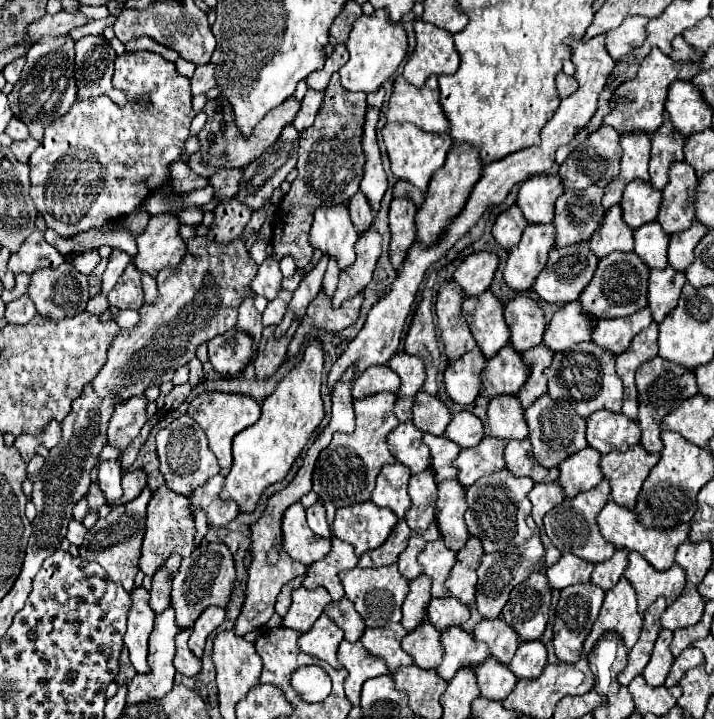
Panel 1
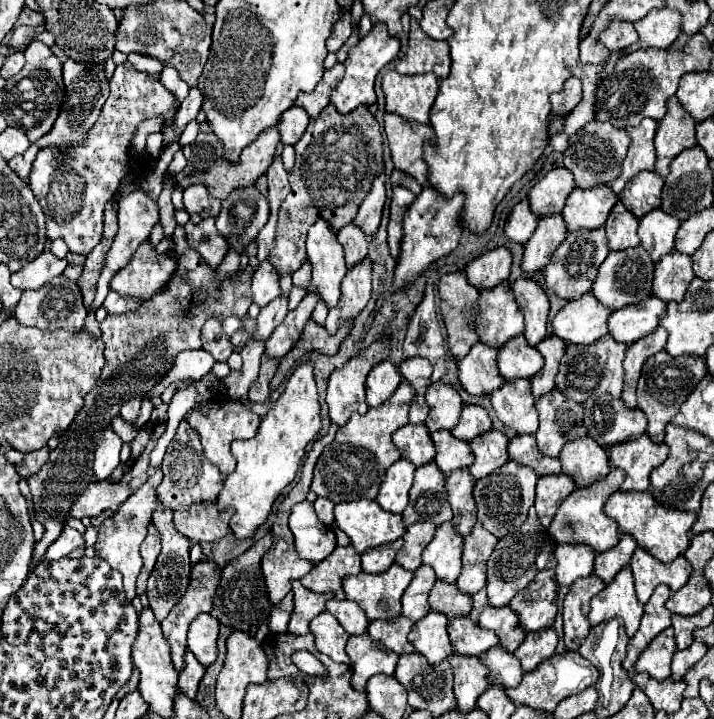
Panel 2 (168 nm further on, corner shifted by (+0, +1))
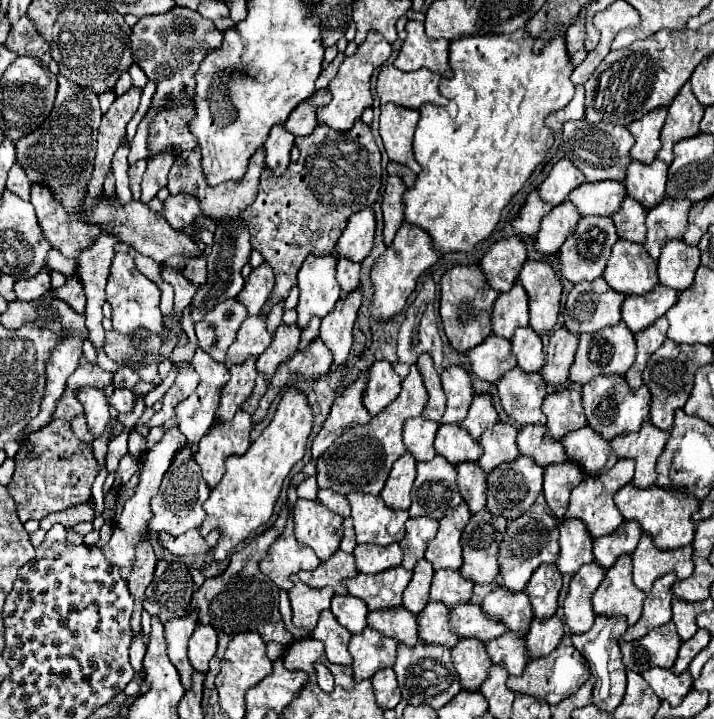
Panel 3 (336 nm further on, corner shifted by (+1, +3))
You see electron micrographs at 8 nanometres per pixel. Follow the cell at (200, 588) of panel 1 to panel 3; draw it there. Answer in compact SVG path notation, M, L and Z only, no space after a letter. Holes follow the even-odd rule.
M190 610L184 616L168 620L164 624L166 642L168 642L168 658L176 666L180 680L182 680L182 686L186 690L190 688L190 676L192 676L192 666L190 666L190 660L186 656L186 644L188 644L188 638L192 636L196 624L198 624L198 612L196 610L194 612Z

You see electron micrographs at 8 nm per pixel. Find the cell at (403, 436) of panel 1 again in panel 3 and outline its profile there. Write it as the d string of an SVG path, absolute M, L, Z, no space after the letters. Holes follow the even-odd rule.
M410 418L404 424L404 444L416 460L432 460L436 456L434 452L436 430L438 424L426 418Z

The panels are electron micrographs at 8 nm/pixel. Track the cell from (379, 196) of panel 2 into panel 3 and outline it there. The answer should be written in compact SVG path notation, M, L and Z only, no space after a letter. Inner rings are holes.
M368 206L360 212L356 212L354 216L350 216L346 230L342 232L338 244L336 244L336 252L334 256L340 258L348 258L354 262L362 262L372 246L374 246L374 230L376 230L376 222L374 222L374 208Z

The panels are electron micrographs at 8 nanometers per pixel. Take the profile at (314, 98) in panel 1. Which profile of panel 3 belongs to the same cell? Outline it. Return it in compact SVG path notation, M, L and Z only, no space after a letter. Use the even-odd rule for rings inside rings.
M276 124L264 144L266 148L266 168L272 168L276 176L284 172L290 162L290 150L294 146L294 134L286 130L284 124Z

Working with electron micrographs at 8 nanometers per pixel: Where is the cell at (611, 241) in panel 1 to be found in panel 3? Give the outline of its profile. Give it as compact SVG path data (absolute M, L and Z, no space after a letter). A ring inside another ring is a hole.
M624 198L620 210L612 216L618 238L642 244L646 238L644 218L646 218L646 208L642 208L636 200Z

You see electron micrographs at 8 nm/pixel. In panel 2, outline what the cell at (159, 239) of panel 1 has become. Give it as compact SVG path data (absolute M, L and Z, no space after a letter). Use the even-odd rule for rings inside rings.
M143 242L129 264L113 276L111 288L125 298L147 302L155 294L167 290L167 282L171 282L175 274L175 266L175 260L163 254L157 256L155 248L149 242Z

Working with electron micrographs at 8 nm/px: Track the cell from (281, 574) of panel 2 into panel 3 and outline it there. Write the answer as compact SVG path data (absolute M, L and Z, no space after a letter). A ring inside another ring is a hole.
M288 516L284 532L270 546L266 558L260 562L260 570L282 590L292 588L292 574L300 570L314 570L320 564L318 556L310 552L310 548L302 548L294 538L292 516Z

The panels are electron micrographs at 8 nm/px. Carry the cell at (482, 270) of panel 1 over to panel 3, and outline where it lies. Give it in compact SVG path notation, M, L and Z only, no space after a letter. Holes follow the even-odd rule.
M506 238L490 246L490 250L480 260L480 270L486 276L490 288L494 288L496 292L506 292L516 282L524 262L526 262L524 242L520 238Z

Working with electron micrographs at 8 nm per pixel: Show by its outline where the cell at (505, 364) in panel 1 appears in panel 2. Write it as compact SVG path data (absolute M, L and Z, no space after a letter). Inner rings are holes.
M523 334L513 336L503 348L499 348L499 372L505 380L531 378L543 368L543 356L537 348L527 346Z

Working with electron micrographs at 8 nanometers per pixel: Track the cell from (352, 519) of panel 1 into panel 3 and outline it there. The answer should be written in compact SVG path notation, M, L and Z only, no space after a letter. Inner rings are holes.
M352 492L348 494L348 502L352 508L352 520L356 530L358 544L378 544L388 546L392 542L400 542L404 536L404 522L408 520L404 510L394 512L382 504L380 496Z

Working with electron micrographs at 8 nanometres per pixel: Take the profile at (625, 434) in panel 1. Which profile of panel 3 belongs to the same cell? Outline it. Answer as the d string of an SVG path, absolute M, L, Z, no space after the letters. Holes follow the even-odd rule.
M598 376L598 380L592 380L590 384L586 384L586 388L582 388L582 404L588 426L610 442L620 434L638 430L642 422L648 420L650 392L646 386L640 386L636 392L632 392L622 376Z

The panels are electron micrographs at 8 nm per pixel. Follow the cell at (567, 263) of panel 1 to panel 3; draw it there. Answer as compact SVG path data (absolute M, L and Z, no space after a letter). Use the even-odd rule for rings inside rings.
M586 216L578 222L576 232L562 244L560 252L558 252L558 260L560 260L560 278L568 280L570 284L578 284L578 282L592 282L598 276L602 276L606 260L610 256L610 250L614 246L614 242L618 240L616 236L616 228L612 224L612 218L602 218L602 216Z

